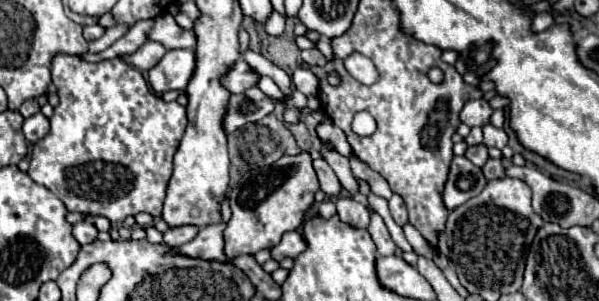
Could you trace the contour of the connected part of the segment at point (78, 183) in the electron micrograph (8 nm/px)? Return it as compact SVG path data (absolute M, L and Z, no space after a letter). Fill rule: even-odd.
M60 54L52 62L52 82L58 88L60 104L54 108L54 114L50 118L50 126L52 126L50 134L34 144L28 176L34 182L46 186L50 192L54 192L64 202L64 206L70 212L82 212L82 214L90 214L90 216L106 216L110 222L122 222L126 216L136 216L138 212L148 212L154 218L160 218L162 204L164 204L164 198L166 198L166 186L168 186L170 174L172 174L172 158L174 158L174 154L178 150L180 138L182 138L182 134L186 130L186 124L188 124L188 120L186 120L186 108L180 106L178 102L164 102L160 96L156 96L148 88L146 80L142 78L142 74L134 66L124 64L118 58L114 58L114 60L102 60L98 64L90 64L90 62L80 60L78 56L64 56L64 54Z

